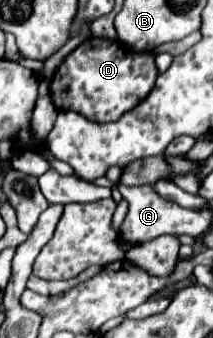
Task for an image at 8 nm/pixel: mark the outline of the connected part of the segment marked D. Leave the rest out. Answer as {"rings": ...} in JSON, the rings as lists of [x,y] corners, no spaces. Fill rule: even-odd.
{"rings":[[[88,37],[58,67],[50,83],[50,97],[58,111],[76,111],[90,121],[116,121],[122,113],[140,103],[158,77],[154,57],[136,53],[120,41]]]}

